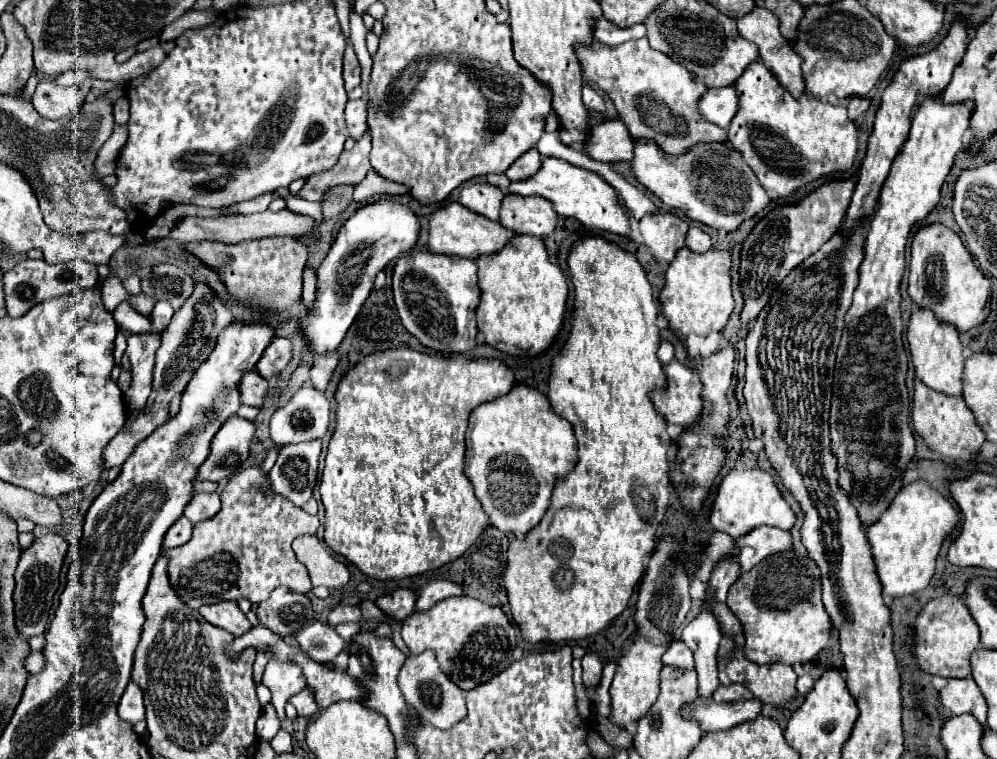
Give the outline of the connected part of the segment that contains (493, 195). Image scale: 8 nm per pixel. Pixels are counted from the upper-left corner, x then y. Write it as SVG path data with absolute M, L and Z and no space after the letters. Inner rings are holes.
M469 182L461 190L459 202L463 202L463 206L469 210L487 216L489 220L499 220L501 198L503 192L499 186L493 186L489 182Z

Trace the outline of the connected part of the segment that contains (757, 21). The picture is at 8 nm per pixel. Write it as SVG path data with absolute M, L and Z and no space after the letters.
M755 6L751 12L747 12L745 16L737 18L737 28L739 34L745 40L751 40L757 44L759 48L759 60L773 72L773 76L777 78L777 82L787 88L793 96L799 96L805 92L805 84L803 84L803 74L801 74L801 62L803 58L799 58L799 54L791 48L791 44L787 44L787 38L781 36L779 32L779 20L773 12L769 12L763 6Z

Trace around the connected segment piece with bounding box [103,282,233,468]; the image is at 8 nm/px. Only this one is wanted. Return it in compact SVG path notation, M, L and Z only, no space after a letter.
M199 282L195 286L195 292L191 294L191 298L187 300L187 304L183 304L183 308L173 314L171 324L163 332L161 348L155 358L153 392L151 392L145 408L131 410L123 430L103 450L103 456L107 456L107 468L121 466L131 456L131 452L135 450L135 446L141 440L149 438L151 432L155 432L155 428L163 426L169 420L169 402L175 396L183 394L183 390L187 388L187 382L193 378L195 370L209 358L209 354L213 352L213 348L217 344L217 336L221 334L223 328L227 328L231 324L231 320L233 320L231 312L219 302L215 292L207 284Z

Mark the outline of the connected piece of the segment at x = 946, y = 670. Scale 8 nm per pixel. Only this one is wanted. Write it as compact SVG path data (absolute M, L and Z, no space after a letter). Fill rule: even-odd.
M941 596L929 600L917 614L913 654L923 672L943 678L967 678L971 674L969 656L975 648L979 648L979 628L961 598Z

